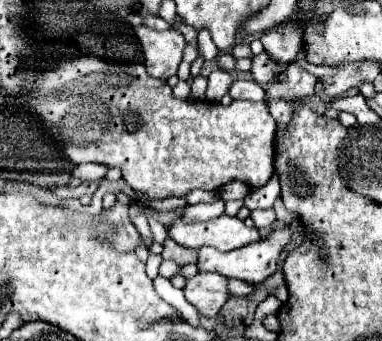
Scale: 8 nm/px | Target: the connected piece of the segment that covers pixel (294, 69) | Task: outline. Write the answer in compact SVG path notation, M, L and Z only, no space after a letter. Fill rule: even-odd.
M291 62L287 66L287 80L285 80L285 84L273 82L267 88L267 100L275 100L275 98L281 98L281 100L287 100L287 102L289 100L301 100L301 98L313 94L313 88L315 88L317 80L319 80L317 76L309 74L297 62Z

